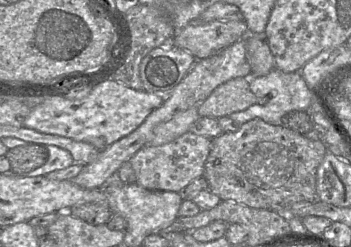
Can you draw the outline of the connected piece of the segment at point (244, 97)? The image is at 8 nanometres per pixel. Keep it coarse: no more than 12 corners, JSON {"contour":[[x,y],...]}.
{"contour":[[245,77],[218,87],[200,117],[229,116],[257,104]]}

